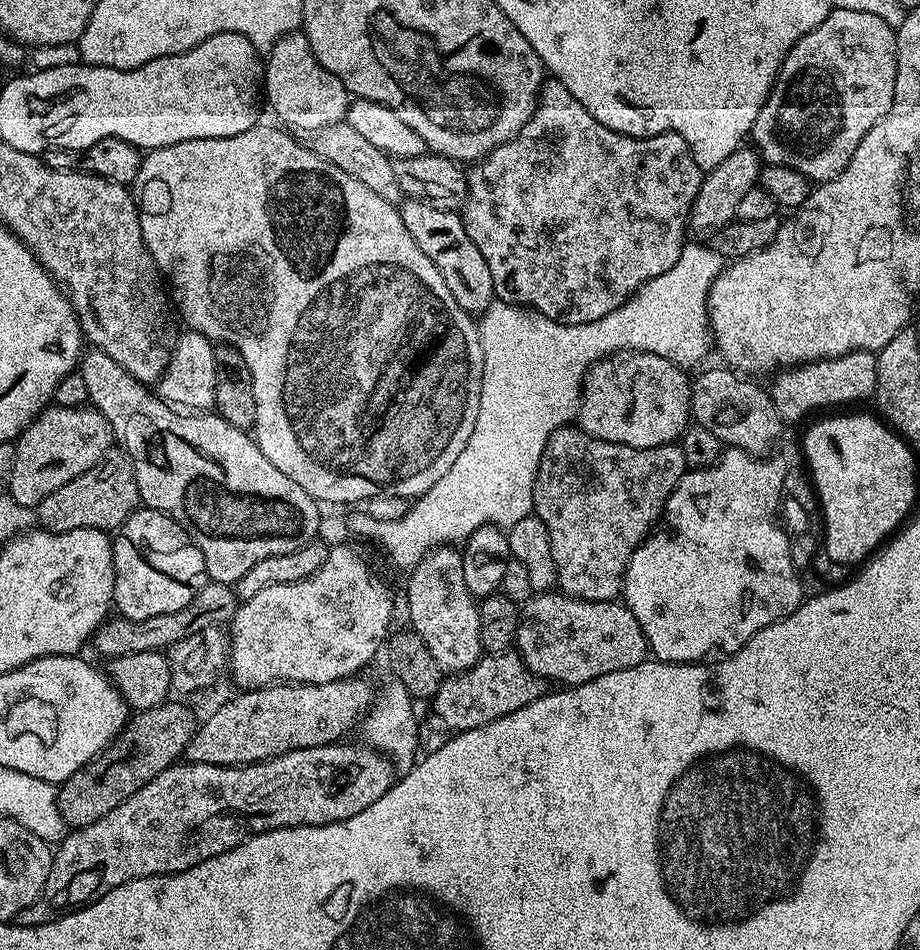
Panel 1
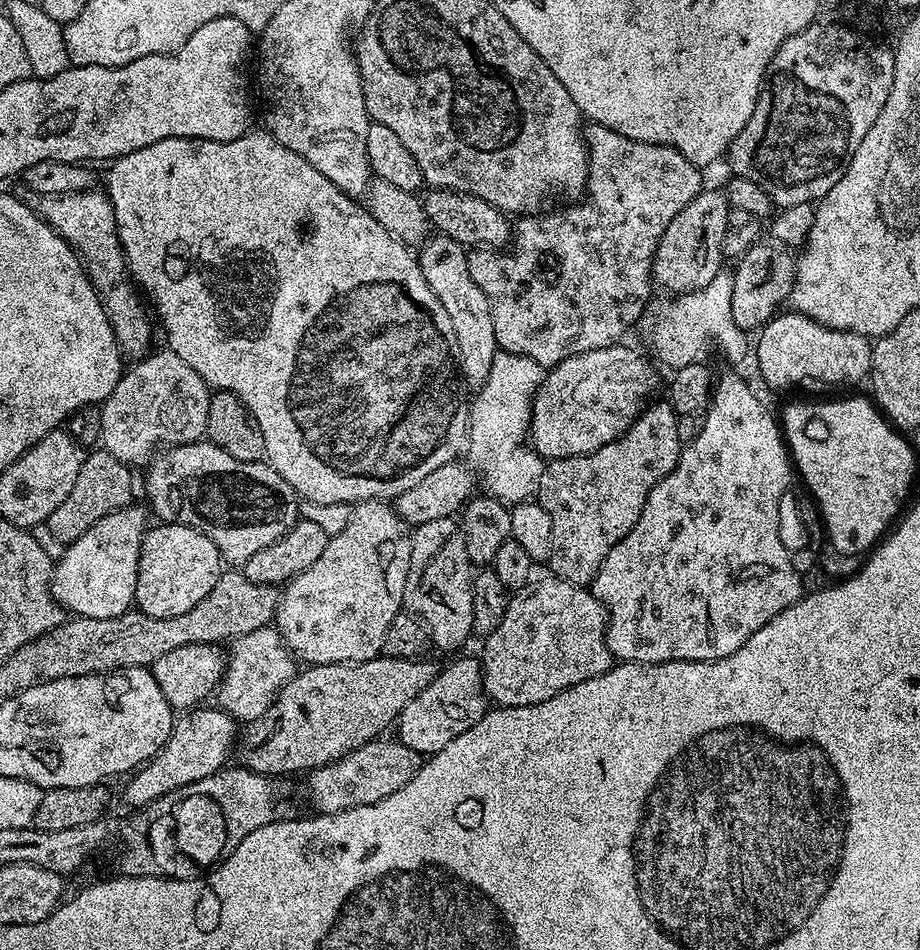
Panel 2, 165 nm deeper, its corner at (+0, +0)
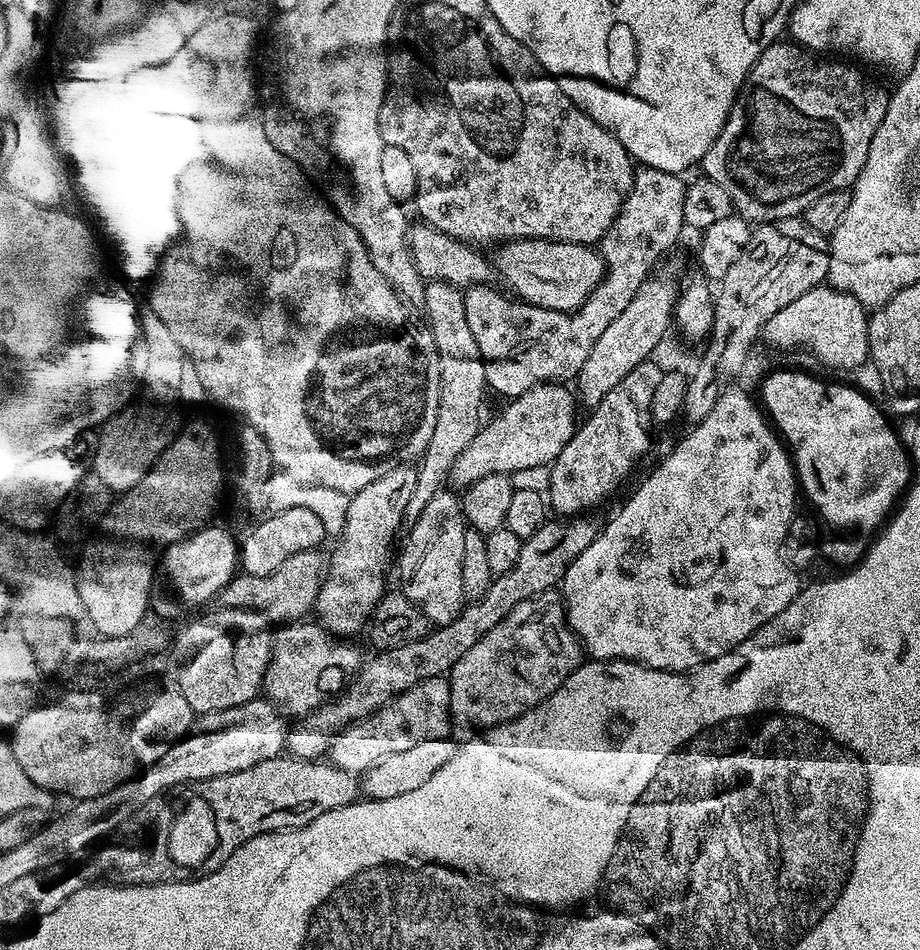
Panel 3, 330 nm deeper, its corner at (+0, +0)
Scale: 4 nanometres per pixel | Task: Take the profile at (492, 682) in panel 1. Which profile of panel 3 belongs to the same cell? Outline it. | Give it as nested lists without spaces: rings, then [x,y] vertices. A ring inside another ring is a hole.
[[[444,676],[426,678],[410,690],[395,696],[386,706],[356,724],[350,724],[332,740],[326,756],[331,764],[353,774],[369,772],[376,764],[382,763],[392,754],[402,754],[418,742],[442,740],[449,735],[448,727],[453,727],[450,706],[450,686]]]

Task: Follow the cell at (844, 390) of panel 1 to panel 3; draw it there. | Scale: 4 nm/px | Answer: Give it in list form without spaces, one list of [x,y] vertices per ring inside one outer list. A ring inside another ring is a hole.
[[[831,286],[811,288],[802,298],[794,298],[790,306],[782,306],[782,310],[764,324],[762,340],[772,348],[805,348],[826,367],[848,372],[869,363],[868,318],[864,305],[850,293],[839,292]]]

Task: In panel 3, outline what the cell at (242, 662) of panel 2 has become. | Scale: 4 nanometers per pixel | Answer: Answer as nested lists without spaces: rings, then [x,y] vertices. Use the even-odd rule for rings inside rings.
[[[292,622],[279,629],[274,640],[274,655],[272,663],[268,666],[266,677],[266,696],[273,704],[279,706],[285,713],[303,717],[305,714],[316,711],[317,708],[327,704],[329,700],[341,695],[347,689],[350,681],[362,667],[360,652],[352,644],[344,640],[332,641],[325,629],[319,623]]]

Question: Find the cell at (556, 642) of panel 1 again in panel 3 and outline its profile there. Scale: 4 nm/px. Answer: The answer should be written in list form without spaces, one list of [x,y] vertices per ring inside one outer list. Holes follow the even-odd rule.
[[[549,590],[526,602],[518,602],[490,634],[478,638],[478,642],[454,662],[447,677],[453,721],[476,728],[472,730],[487,730],[515,720],[552,696],[554,690],[574,674],[585,656],[579,638],[568,624],[559,591]]]

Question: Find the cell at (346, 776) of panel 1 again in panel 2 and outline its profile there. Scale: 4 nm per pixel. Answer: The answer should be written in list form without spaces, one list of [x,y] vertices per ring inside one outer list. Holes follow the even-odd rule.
[[[384,739],[372,740],[358,750],[307,773],[308,796],[317,813],[345,812],[358,806],[377,804],[382,798],[394,794],[394,790],[402,790],[402,786],[406,786],[406,782],[418,774],[422,763],[421,753],[410,750],[410,746],[401,744],[399,739]]]

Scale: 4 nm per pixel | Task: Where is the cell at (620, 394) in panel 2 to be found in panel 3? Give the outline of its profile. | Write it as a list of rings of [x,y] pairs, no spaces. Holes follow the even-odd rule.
[[[563,383],[539,384],[526,394],[511,397],[505,404],[508,405],[489,424],[487,421],[478,434],[474,434],[474,442],[458,454],[458,462],[454,462],[450,475],[451,483],[467,486],[478,482],[478,478],[486,478],[486,474],[543,469],[543,464],[544,467],[551,465],[558,454],[562,454],[562,446],[566,446],[566,442],[570,442],[576,433],[578,400],[573,389]]]

